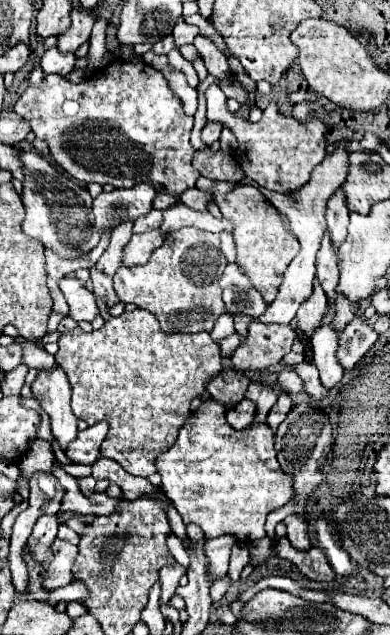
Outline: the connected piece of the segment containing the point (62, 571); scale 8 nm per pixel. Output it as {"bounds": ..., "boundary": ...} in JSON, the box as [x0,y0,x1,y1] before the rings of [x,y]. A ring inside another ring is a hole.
{"bounds":[42,539,78,591],"boundary":[[[56,539],[52,543],[52,561],[42,565],[44,567],[44,581],[42,587],[52,591],[56,587],[64,587],[72,581],[72,565],[74,565],[74,557],[78,555],[78,547],[68,543],[68,541],[60,541]],[[64,549],[64,551],[60,551]]]}

